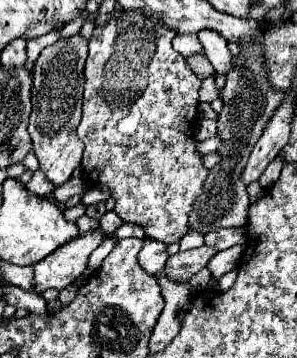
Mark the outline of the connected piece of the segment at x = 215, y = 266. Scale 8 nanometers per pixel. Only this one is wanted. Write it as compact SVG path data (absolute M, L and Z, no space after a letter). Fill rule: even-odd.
M245 244L231 246L231 248L227 248L227 250L217 252L217 254L211 258L211 262L207 264L209 270L211 270L211 274L213 274L213 278L221 278L225 272L235 270L237 264L241 262L243 250L245 250Z

